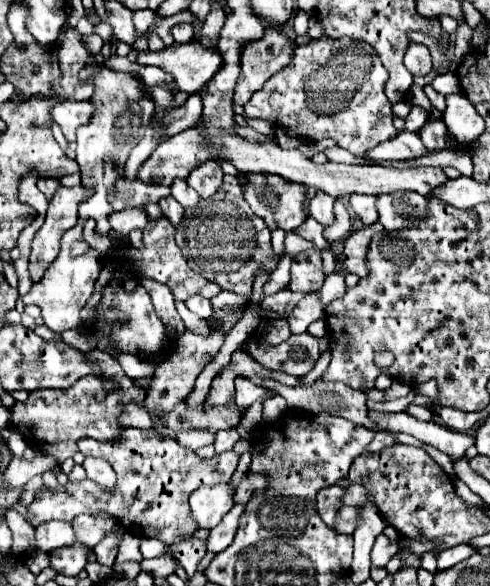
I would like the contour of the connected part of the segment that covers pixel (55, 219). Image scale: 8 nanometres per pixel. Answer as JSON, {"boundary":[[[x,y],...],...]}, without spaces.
{"boundary":[[[83,184],[67,188],[59,186],[55,196],[49,200],[49,210],[45,224],[37,232],[31,244],[31,258],[29,258],[29,272],[33,282],[39,282],[43,278],[47,266],[57,258],[59,254],[59,242],[61,236],[75,226],[77,222],[77,206],[87,198],[87,190],[83,190]]]}

